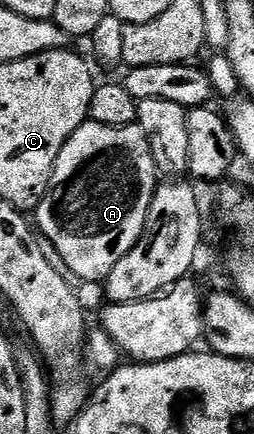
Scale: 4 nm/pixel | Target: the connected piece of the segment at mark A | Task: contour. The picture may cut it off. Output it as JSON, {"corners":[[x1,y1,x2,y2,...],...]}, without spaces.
{"corners":[[90,120,84,122,73,136,61,148,61,156,57,156,57,164,51,173,51,185,41,200,37,217,37,230,48,243,55,245,59,253,58,261,72,270,84,283,99,284,113,272,117,260,137,244,145,229,145,220,149,212,151,197,155,195,157,171,149,140,142,126,106,126]]}

